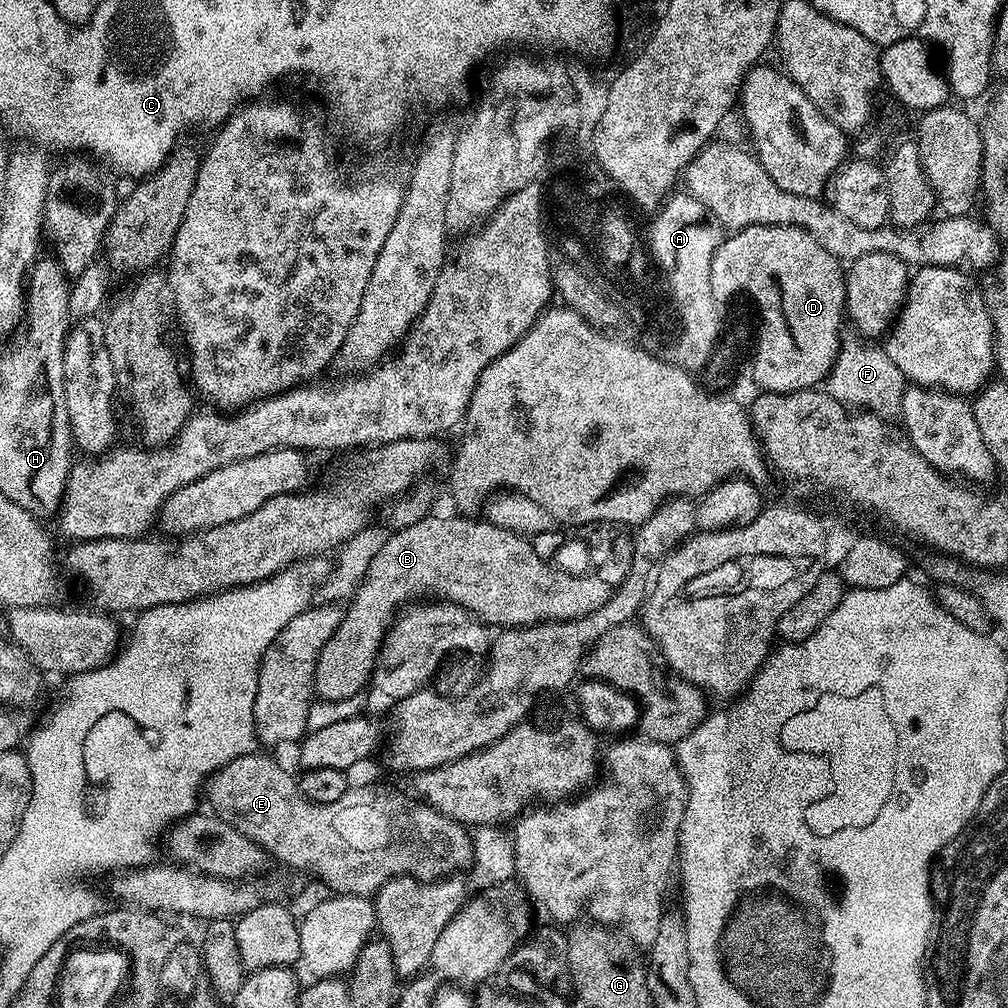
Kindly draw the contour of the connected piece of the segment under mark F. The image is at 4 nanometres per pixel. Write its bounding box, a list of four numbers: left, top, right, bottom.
[826,338,906,413]

